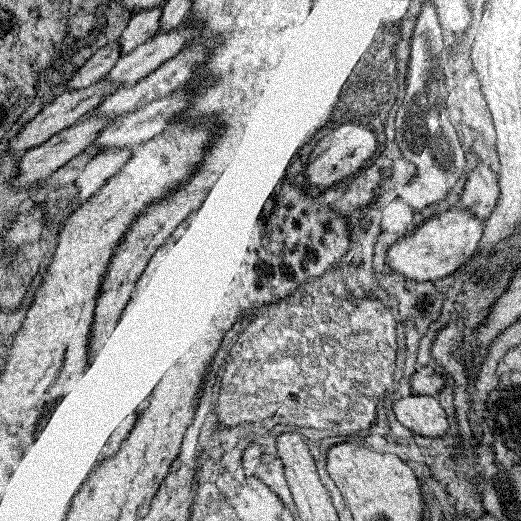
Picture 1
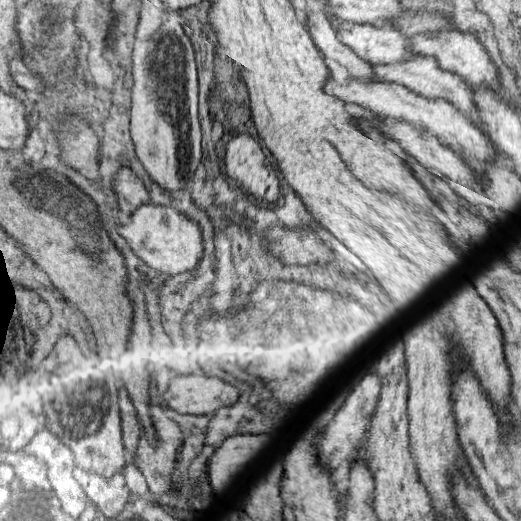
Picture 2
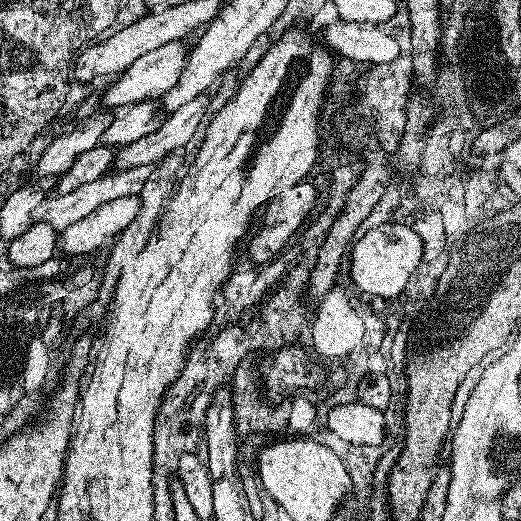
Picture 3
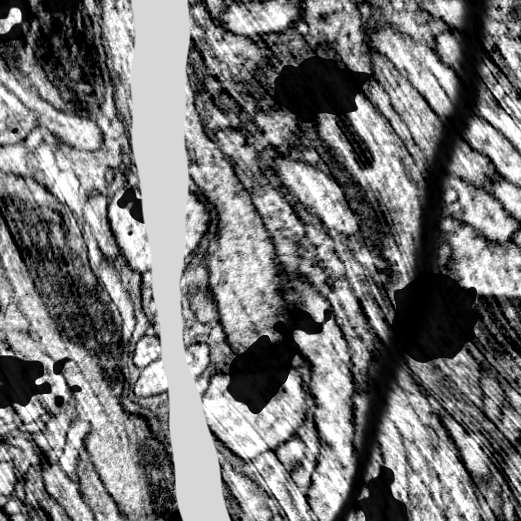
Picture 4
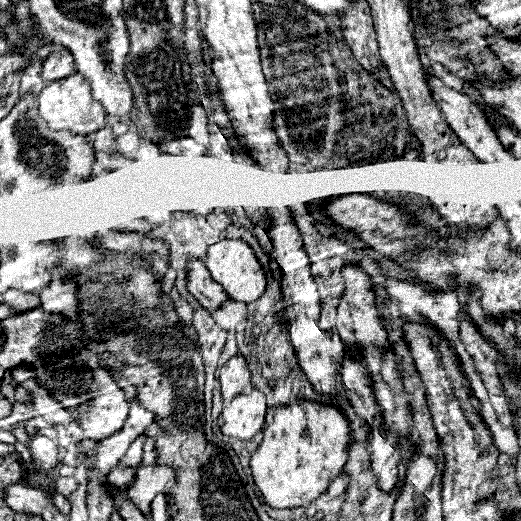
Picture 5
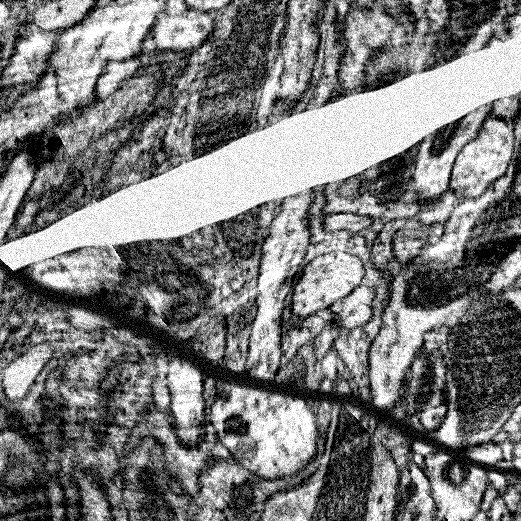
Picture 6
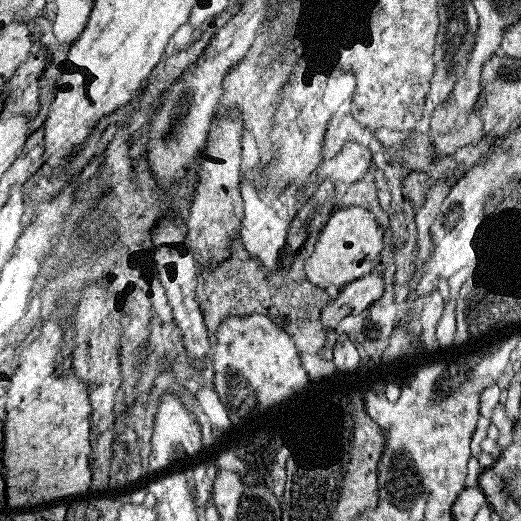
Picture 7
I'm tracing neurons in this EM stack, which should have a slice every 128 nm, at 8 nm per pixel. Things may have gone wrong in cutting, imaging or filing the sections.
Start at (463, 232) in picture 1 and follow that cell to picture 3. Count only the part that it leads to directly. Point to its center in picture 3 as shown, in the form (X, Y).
(380, 260)

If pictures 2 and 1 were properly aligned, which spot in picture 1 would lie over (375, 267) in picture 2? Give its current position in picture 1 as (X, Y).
(241, 281)

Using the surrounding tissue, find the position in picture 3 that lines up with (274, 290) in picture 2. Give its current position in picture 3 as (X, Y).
(300, 330)

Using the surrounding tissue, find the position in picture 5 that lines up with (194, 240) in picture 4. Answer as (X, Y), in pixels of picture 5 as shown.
(247, 289)

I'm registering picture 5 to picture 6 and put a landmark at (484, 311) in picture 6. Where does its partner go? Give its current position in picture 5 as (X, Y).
(75, 312)

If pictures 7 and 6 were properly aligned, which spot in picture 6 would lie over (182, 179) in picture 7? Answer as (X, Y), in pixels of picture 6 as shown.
(152, 275)

